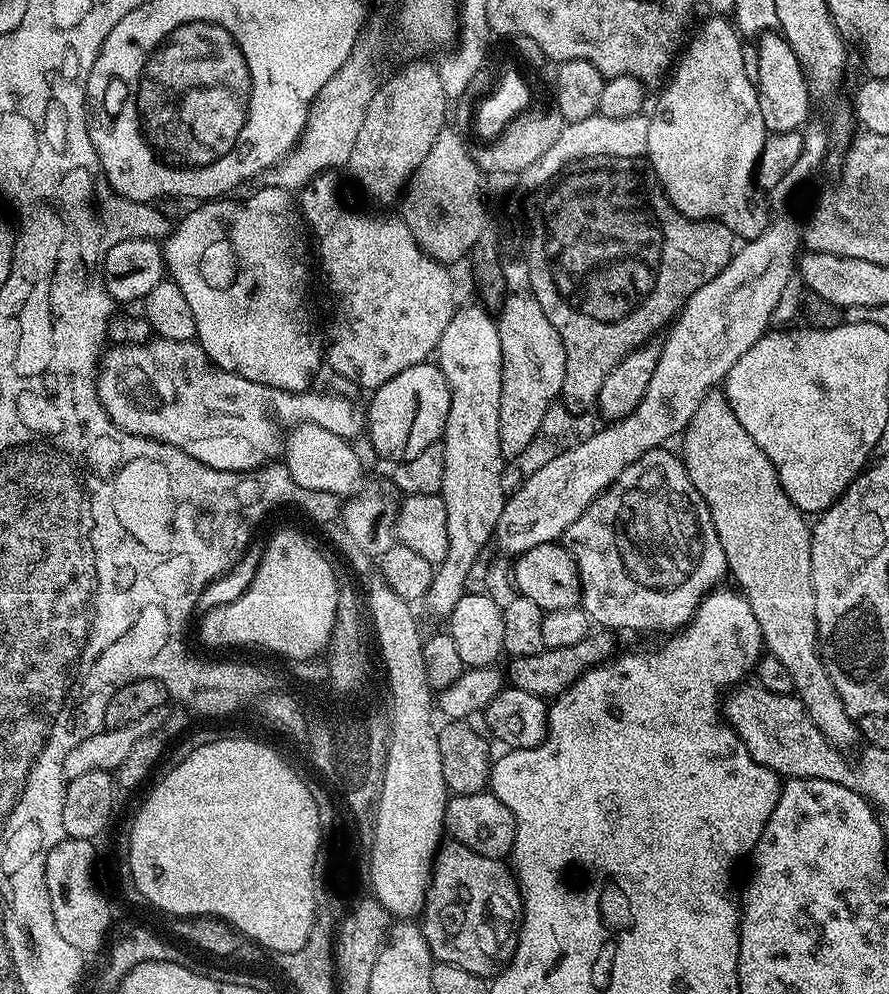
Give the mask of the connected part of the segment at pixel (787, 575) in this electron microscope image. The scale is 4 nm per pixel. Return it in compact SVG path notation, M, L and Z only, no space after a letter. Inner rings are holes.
M723 391L706 393L698 410L694 410L694 418L690 418L688 427L682 433L683 440L684 468L688 471L690 482L694 482L698 494L702 494L712 512L714 530L718 530L718 542L722 542L731 579L736 579L735 587L754 610L754 618L758 618L765 649L771 656L778 658L786 670L790 670L790 678L794 678L794 695L810 714L814 726L822 730L834 747L848 750L852 743L860 740L860 729L846 710L830 674L824 668L824 659L820 657L820 637L816 635L816 595L810 570L812 528L804 521L807 520L805 513L794 506L780 485L775 464L770 462L758 442L746 434Z

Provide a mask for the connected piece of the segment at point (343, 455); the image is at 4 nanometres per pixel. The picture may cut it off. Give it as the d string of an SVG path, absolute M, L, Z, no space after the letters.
M293 424L282 440L282 467L306 490L327 492L329 497L347 498L361 487L360 460L353 445L317 424Z

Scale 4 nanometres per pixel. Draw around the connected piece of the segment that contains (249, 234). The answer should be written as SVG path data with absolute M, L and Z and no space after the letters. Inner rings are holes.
M265 187L263 191L264 192L256 192L253 194L253 196L246 197L245 200L220 200L217 202L217 204L210 205L208 212L192 212L185 218L184 221L181 222L180 225L177 226L177 228L175 225L175 227L169 231L162 244L166 272L172 283L178 286L178 290L182 290L182 294L184 297L186 297L186 302L190 306L190 311L194 314L194 322L196 323L195 339L198 341L200 349L202 349L203 352L205 352L205 354L212 359L213 364L215 364L217 368L238 374L250 382L264 384L267 388L277 388L279 392L306 392L313 387L312 379L315 378L316 371L319 370L320 364L322 368L322 340L321 337L320 340L318 337L316 337L316 332L314 329L312 329L312 320L310 317L308 317L308 252L310 256L310 236L306 231L306 225L302 219L301 213L297 211L298 204L291 191L284 191L281 188L272 187Z

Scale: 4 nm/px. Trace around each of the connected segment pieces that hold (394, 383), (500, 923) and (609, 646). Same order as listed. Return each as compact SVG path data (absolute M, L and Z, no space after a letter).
M425 362L418 366L410 366L410 370L402 370L402 374L394 374L390 382L378 386L371 393L372 401L366 407L366 437L372 448L384 460L399 462L414 458L414 454L422 454L426 446L437 443L444 435L446 418L450 414L450 386L435 363Z
M445 839L436 849L422 913L422 931L433 961L491 977L516 953L521 919L522 892L513 869L504 860L484 858L470 846Z
M592 630L588 636L572 646L545 647L544 651L536 656L517 656L509 659L508 668L506 667L507 683L518 690L530 690L530 694L541 698L561 696L579 676L617 655L616 640L612 636L615 635L608 630Z

